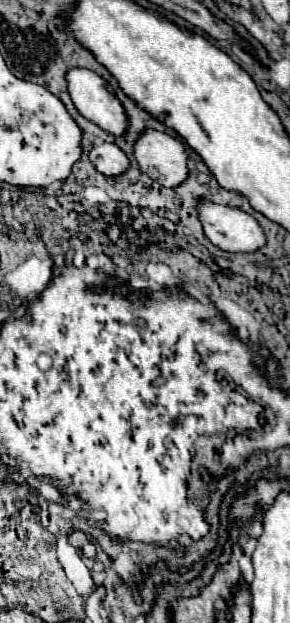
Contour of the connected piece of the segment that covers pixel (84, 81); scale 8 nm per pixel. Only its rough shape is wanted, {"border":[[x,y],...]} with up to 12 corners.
{"border":[[90,69],[66,73],[70,99],[82,117],[112,135],[126,115]]}

